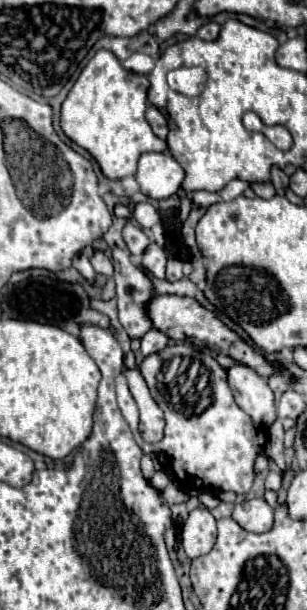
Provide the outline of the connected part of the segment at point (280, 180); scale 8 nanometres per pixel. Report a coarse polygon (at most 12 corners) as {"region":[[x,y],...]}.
{"region":[[274,167],[270,171],[270,183],[282,195],[288,187],[288,175]]}

